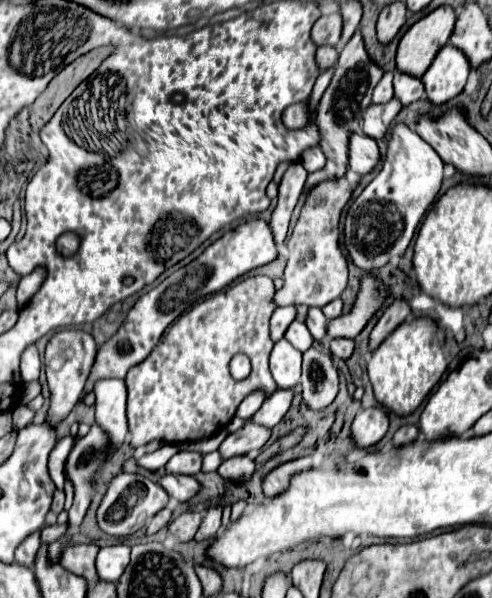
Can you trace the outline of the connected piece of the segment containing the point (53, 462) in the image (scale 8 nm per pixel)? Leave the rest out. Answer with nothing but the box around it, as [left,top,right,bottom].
[48,436,76,490]

